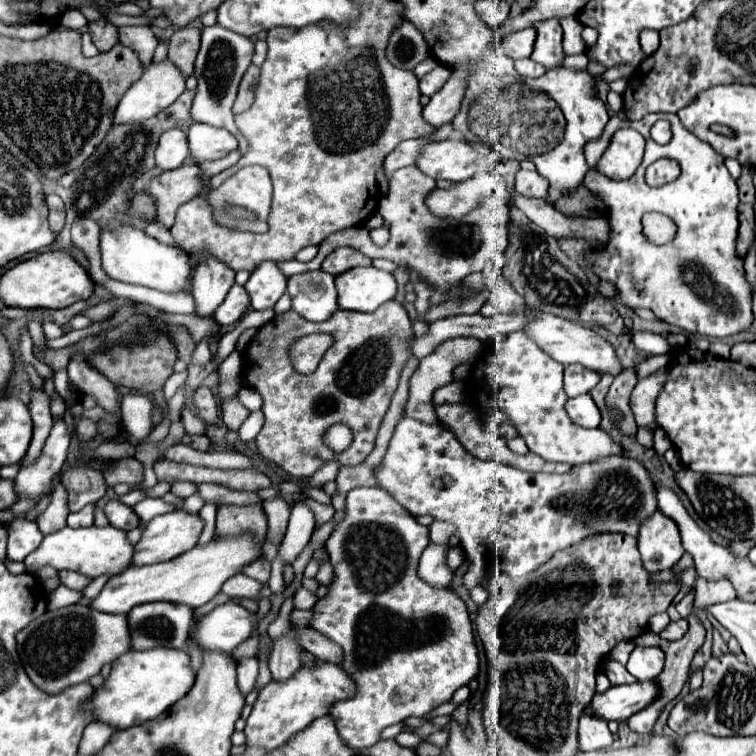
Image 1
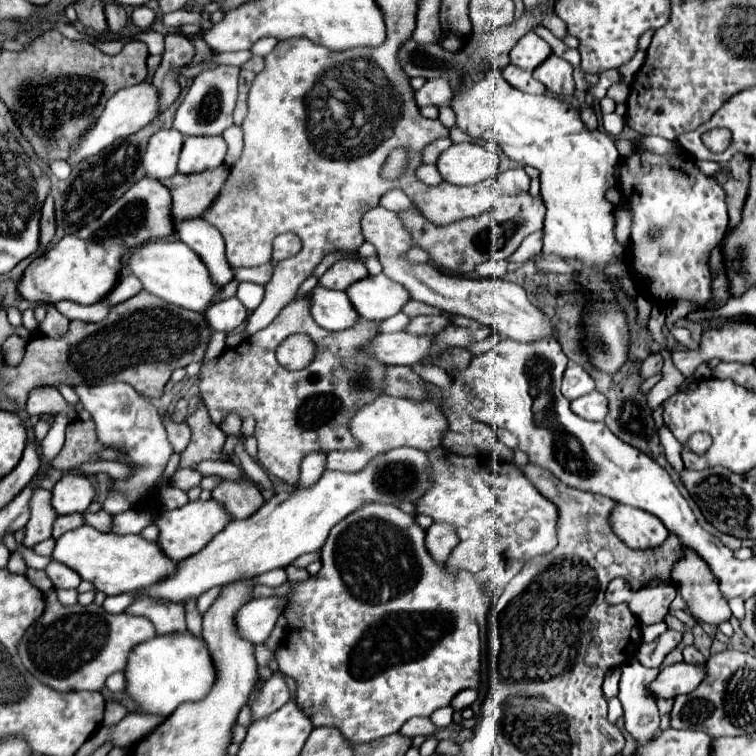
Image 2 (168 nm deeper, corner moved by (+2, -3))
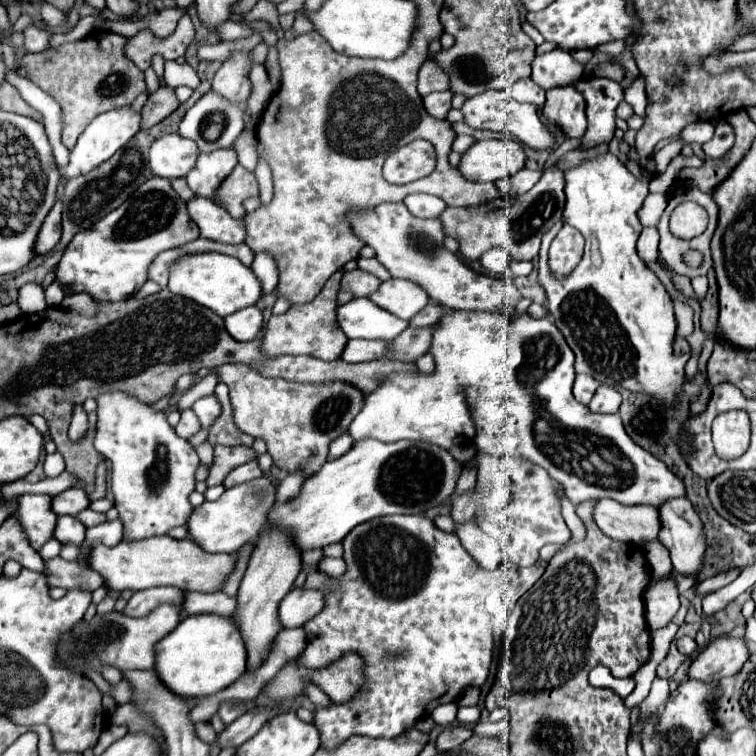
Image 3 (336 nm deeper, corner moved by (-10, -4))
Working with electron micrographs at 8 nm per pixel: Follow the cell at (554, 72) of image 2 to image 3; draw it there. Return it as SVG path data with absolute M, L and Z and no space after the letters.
M574 86L552 88L546 92L542 116L560 128L566 138L580 138L586 132L586 102Z

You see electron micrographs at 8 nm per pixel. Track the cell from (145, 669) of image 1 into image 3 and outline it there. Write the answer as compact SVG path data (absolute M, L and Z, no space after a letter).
M186 616L166 638L156 644L156 670L160 680L172 692L186 698L204 698L224 690L246 672L246 660L246 644L230 616Z

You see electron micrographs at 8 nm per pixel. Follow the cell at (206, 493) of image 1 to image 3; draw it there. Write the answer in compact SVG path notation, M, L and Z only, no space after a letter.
M216 446L214 448L214 464L210 466L210 476L206 478L208 486L218 486L224 482L224 478L238 468L240 464L248 462L250 458L256 458L252 448L246 446L236 446L236 448L228 448L228 446Z

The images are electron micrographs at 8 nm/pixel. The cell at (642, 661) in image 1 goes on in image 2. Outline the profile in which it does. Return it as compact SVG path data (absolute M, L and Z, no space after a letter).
M630 659L622 665L620 679L620 695L624 707L626 729L638 741L638 745L650 741L658 733L660 717L656 709L656 701L650 697L646 685L654 681L658 669L644 667L640 661Z

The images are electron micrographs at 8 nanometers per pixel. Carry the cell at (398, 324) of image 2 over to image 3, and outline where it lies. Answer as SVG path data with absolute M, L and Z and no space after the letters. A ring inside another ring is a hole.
M354 298L348 304L338 308L338 324L348 338L362 340L394 340L402 330L408 328L408 322L396 318L388 310L376 306L370 298ZM398 332L398 334L384 334Z

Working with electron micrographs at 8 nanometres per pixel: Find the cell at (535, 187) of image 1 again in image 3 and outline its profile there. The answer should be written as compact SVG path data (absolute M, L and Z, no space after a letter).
M520 170L518 174L514 176L508 176L508 178L502 178L496 182L496 186L500 188L500 192L506 196L516 196L516 194L524 194L528 192L538 180L540 180L542 172L534 172L534 170Z

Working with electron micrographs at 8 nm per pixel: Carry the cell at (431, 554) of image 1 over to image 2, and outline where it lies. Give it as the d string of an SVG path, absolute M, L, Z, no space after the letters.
M432 523L432 527L426 531L426 547L430 557L444 565L452 549L458 545L456 531L450 523Z

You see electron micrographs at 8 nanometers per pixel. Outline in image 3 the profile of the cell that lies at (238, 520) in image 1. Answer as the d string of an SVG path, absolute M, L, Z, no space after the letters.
M250 460L250 462L246 462L246 464L234 468L234 470L226 476L224 486L226 486L226 488L232 488L232 486L236 486L236 484L244 484L244 482L250 482L250 480L260 478L260 476L262 476L262 470L258 468L258 460Z

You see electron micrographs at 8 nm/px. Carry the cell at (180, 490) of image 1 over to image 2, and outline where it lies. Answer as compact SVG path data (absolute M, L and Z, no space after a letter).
M178 469L172 477L170 483L182 491L190 491L192 487L196 487L202 481L202 475L196 469Z

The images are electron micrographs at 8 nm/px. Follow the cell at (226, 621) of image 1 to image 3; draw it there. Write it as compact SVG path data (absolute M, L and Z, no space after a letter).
M294 588L280 604L280 622L284 628L296 628L314 618L324 608L324 594L318 590Z

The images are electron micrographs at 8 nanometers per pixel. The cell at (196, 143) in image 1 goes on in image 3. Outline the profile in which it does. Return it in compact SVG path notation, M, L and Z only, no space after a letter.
M232 148L216 150L210 154L200 154L196 166L186 176L190 190L196 196L214 200L216 190L220 188L224 178L234 170L236 164L238 164L238 158Z

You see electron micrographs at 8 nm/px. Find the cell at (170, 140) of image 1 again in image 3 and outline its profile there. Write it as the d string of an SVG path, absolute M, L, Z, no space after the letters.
M166 134L150 146L150 168L154 176L180 178L186 176L198 158L196 142L180 134Z

